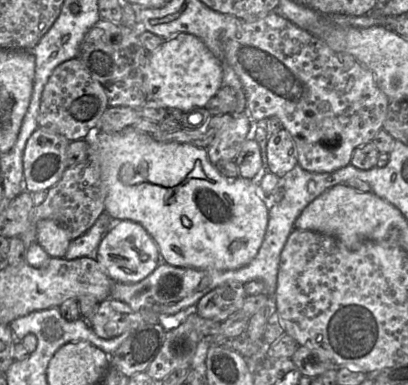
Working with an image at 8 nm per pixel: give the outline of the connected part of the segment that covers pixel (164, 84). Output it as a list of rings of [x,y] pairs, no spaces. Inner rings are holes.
[[[179,33],[166,39],[157,50],[147,53],[143,77],[148,99],[182,112],[206,107],[223,85],[221,62],[200,38],[189,33]]]

